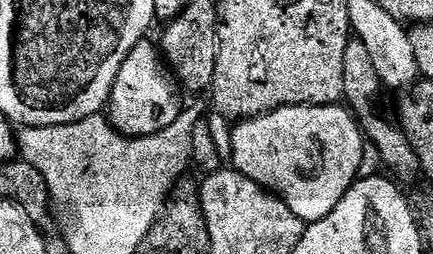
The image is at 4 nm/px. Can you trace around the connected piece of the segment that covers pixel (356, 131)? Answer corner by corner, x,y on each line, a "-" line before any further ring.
341,104
336,106
285,106
281,110
272,110
270,114
262,114
259,118
238,121
232,127
231,133
233,136
231,162
235,169
243,176
255,180
255,184
259,184
264,190
269,190
281,198
283,204
287,204
287,208
291,208
291,212
295,212
295,216
299,216
306,224
323,220
323,216
327,216
327,212
331,212
335,208
335,204
339,204
339,200
343,200
343,196
353,187
354,182
358,181
359,175
362,173
362,171
360,172
361,161
365,158
365,146
367,150
367,142
356,117

